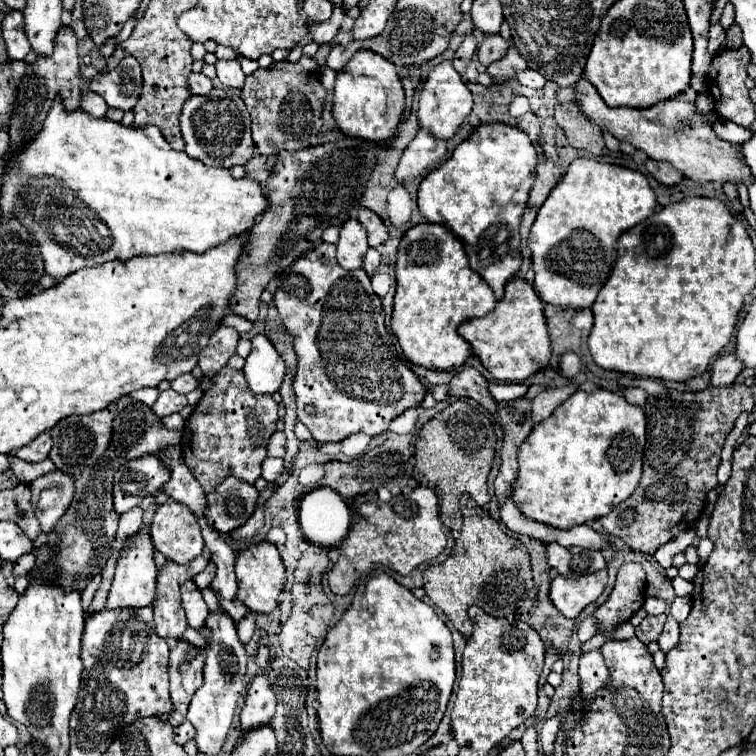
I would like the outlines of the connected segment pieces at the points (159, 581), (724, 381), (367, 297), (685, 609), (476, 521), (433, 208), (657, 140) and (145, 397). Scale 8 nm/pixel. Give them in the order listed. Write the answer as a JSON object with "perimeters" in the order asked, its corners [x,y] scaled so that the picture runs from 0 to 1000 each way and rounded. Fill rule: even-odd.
{"perimeters":[[[[265,734],[249,747],[235,747],[230,742],[220,742],[206,761],[206,792],[204,792],[204,827],[212,843],[235,845],[249,829],[246,813],[238,795],[238,776],[243,769],[257,766],[259,758],[270,755],[275,747],[275,734]]],[[[955,470],[944,478],[944,488],[942,488],[942,509],[944,512],[958,512],[974,504],[974,499],[981,493],[984,480],[979,480],[979,475],[974,475],[974,470]]],[[[426,321],[423,327],[407,332],[386,353],[381,353],[381,358],[370,364],[362,403],[378,438],[389,446],[386,456],[394,472],[394,491],[389,499],[394,557],[410,567],[415,591],[452,583],[466,573],[484,573],[497,578],[513,567],[519,554],[558,533],[563,509],[556,507],[548,491],[526,470],[524,446],[511,433],[505,419],[505,401],[489,380],[489,366],[481,356],[452,356],[444,345],[444,324]],[[405,536],[413,536],[418,549],[407,549]]],[[[894,790],[892,798],[886,800],[886,813],[889,813],[897,824],[902,824],[902,821],[910,816],[910,811],[913,811],[913,792],[907,792],[907,790]]],[[[619,652],[608,657],[608,676],[614,684],[614,697],[608,700],[603,721],[587,745],[563,750],[561,782],[571,798],[593,813],[598,827],[614,843],[622,843],[624,827],[616,811],[622,800],[632,800],[651,816],[680,816],[680,808],[693,798],[706,771],[701,734],[685,713],[672,710],[646,681],[646,676],[632,671]]],[[[643,163],[635,165],[616,187],[611,187],[598,208],[579,224],[569,226],[553,247],[553,276],[566,295],[579,295],[595,303],[614,324],[624,358],[630,358],[653,385],[656,396],[667,393],[667,377],[690,351],[688,340],[688,290],[696,276],[698,255],[706,242],[709,200],[701,181],[677,165]]],[[[767,104],[759,112],[759,134],[775,152],[780,163],[794,165],[794,171],[807,173],[817,187],[828,187],[839,192],[841,197],[852,200],[857,208],[868,213],[884,213],[889,216],[902,231],[921,242],[981,242],[989,245],[989,237],[995,237],[992,221],[976,208],[976,197],[947,181],[944,176],[944,163],[952,160],[944,147],[939,147],[939,160],[937,165],[929,160],[931,149],[923,147],[918,136],[899,131],[886,131],[886,134],[873,134],[857,144],[836,144],[836,142],[817,142],[810,144],[804,142],[791,120],[778,110],[775,104]]],[[[193,512],[193,515],[185,515],[185,517],[172,520],[169,525],[177,528],[177,530],[188,530],[188,533],[193,533],[193,536],[201,536],[204,528],[209,525],[209,520],[212,520],[209,515],[198,515],[198,512]]]]}

